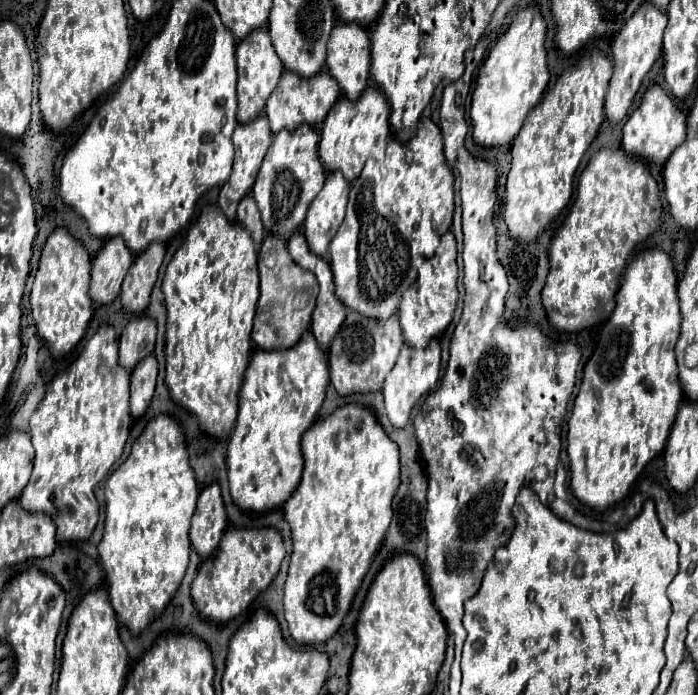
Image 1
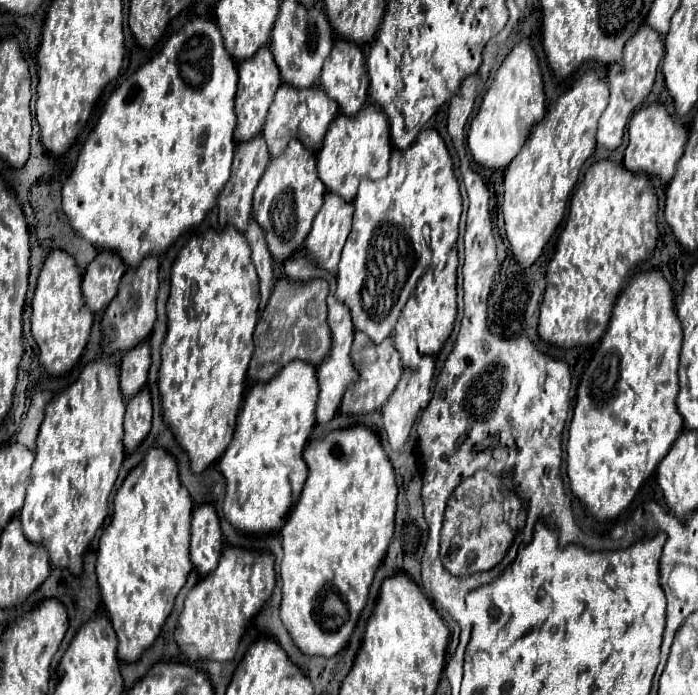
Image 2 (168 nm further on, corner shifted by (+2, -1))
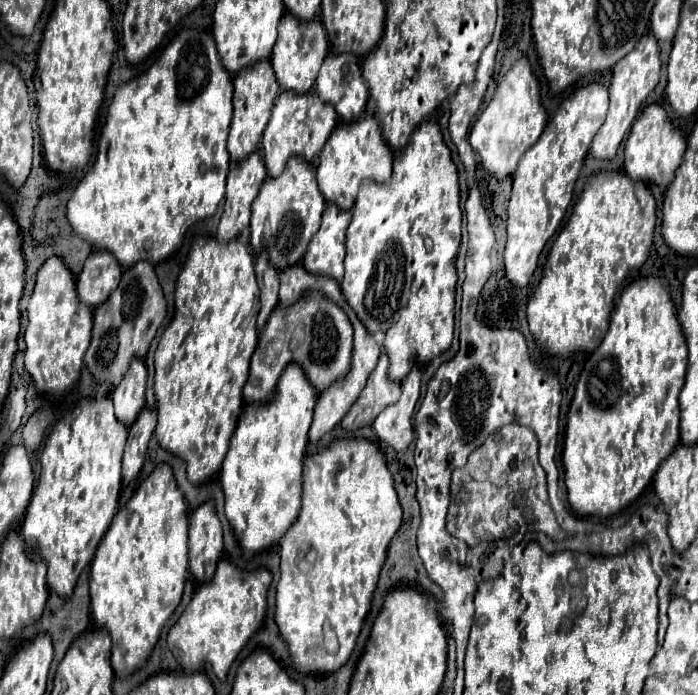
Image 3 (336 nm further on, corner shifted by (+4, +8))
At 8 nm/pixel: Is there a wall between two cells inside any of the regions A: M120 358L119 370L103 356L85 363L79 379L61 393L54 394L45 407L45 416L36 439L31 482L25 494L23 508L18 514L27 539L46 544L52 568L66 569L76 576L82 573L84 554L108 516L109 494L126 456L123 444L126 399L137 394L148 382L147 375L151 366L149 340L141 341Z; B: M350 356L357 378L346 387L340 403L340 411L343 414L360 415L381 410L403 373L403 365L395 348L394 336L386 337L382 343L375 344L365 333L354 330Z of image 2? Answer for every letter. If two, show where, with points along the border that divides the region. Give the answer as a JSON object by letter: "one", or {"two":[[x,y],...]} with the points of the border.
{"A":{"two":[[119,369],[119,387],[125,399]]},"B":"one"}

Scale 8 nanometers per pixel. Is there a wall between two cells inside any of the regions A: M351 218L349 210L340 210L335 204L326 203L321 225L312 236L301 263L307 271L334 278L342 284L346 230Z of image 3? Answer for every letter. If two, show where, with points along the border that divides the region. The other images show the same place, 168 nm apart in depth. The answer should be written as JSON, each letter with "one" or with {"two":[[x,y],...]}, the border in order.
{"A":"one"}

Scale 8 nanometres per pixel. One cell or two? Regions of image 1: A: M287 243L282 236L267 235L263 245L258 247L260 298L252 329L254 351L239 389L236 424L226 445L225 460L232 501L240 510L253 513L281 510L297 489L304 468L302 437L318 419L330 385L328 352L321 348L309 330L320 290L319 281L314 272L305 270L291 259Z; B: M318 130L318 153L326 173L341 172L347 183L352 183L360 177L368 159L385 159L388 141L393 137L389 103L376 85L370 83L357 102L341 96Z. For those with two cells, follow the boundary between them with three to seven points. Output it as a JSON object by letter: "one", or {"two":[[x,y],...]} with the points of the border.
{"A":{"two":[[309,330],[291,347],[279,350],[254,349]]},"B":"one"}

